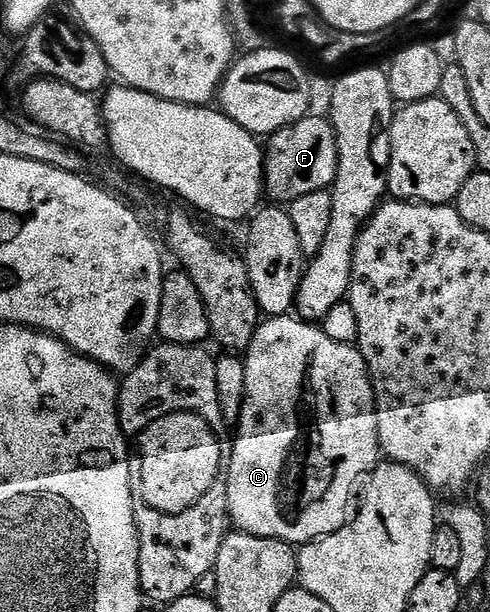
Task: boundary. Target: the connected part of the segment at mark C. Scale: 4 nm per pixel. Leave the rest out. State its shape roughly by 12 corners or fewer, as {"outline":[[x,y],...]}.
{"outline":[[261,320],[224,471],[231,524],[336,533],[380,462],[362,352]]}

